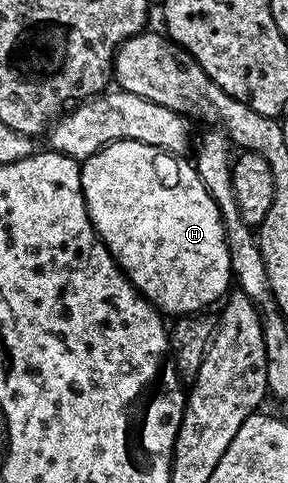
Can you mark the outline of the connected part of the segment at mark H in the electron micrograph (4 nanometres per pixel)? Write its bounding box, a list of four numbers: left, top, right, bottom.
[81,141,234,315]

